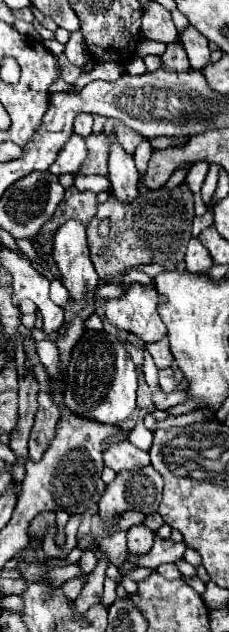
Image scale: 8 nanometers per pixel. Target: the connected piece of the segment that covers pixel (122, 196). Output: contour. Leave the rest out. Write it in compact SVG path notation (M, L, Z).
M107 118L103 134L111 140L109 144L109 182L113 186L113 194L119 200L131 202L137 196L137 166L129 152L123 150L119 140L115 140L115 126L121 124L115 118Z

